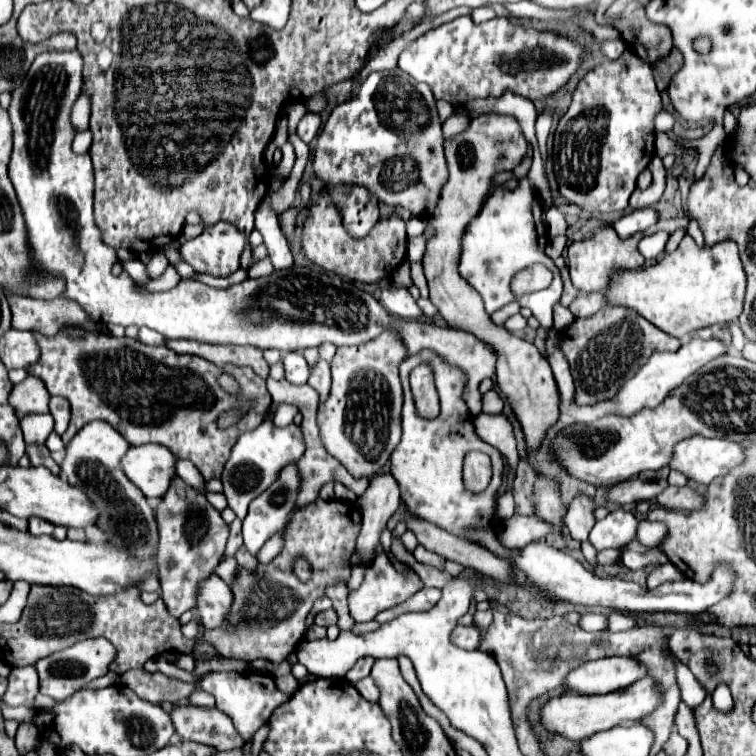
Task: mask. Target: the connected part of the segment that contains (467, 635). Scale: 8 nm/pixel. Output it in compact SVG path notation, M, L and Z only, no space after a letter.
M456 626L452 642L464 650L476 650L480 642L480 632L476 626Z

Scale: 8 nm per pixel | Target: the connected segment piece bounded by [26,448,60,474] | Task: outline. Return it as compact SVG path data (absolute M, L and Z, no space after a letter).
M26 448L26 454L30 456L30 462L32 464L40 464L40 466L46 466L48 470L52 470L54 474L58 474L58 464L50 458L50 452L48 448Z

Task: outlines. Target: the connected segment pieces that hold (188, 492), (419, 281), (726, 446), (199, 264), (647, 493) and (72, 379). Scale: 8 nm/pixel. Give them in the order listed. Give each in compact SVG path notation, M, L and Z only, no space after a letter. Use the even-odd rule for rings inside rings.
M174 476L168 492L162 496L158 508L156 508L156 524L158 524L158 534L160 534L160 544L158 544L158 558L166 562L166 558L174 560L174 568L168 566L158 574L160 584L162 584L162 600L168 608L168 612L178 618L186 610L196 608L196 596L200 590L200 582L204 582L214 568L218 566L224 546L228 540L228 524L222 520L220 512L210 506L206 496L188 486L182 478Z
M420 262L412 264L412 282L414 282L414 286L420 290L420 296L422 296L422 298L428 298L426 278L424 278L424 274L422 274L422 264L420 264Z
M694 436L682 440L682 444L676 446L670 468L682 472L692 482L710 484L714 478L726 476L744 460L744 444L740 442Z
M216 222L214 226L206 226L198 238L182 244L180 254L196 272L224 278L240 268L244 240L234 224Z
M640 476L630 478L614 488L608 488L608 500L616 504L628 504L628 502L640 502L640 500L652 500L662 490L668 488L668 480L644 480Z
M62 330L62 334L54 338L46 338L42 334L34 336L38 338L42 356L28 374L36 374L46 384L50 396L64 396L72 406L70 426L66 434L62 434L64 444L68 444L84 424L104 420L132 446L148 442L166 446L176 458L190 460L204 480L212 480L222 472L234 446L234 430L218 430L218 414L236 408L242 394L244 402L254 398L256 406L248 412L248 430L252 430L266 418L272 404L266 380L248 366L222 368L222 374L232 376L240 388L238 394L228 394L216 378L220 376L220 368L198 356L176 354L166 346L146 346L134 338L114 338L82 330ZM192 376L200 378L200 392L188 390L190 380L186 378Z

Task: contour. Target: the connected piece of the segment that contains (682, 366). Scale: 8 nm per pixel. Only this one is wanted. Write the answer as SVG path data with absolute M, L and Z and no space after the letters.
M692 338L688 344L684 344L680 350L676 352L652 352L652 356L648 358L648 362L634 374L634 378L630 378L612 398L612 402L616 404L616 408L612 410L614 416L634 416L644 408L656 408L660 402L664 402L664 398L678 386L682 386L682 382L686 378L690 378L694 372L698 372L702 366L706 366L710 360L724 356L728 352L728 346L722 340L710 338L710 340L702 340L702 338Z

